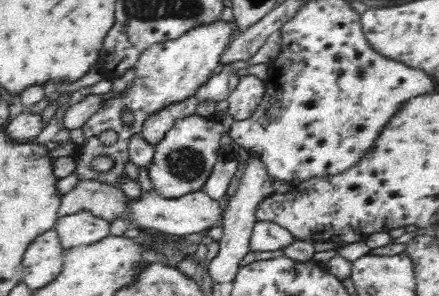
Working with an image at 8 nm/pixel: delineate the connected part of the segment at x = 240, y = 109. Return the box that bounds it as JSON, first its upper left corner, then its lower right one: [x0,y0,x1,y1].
[229,73,266,119]

